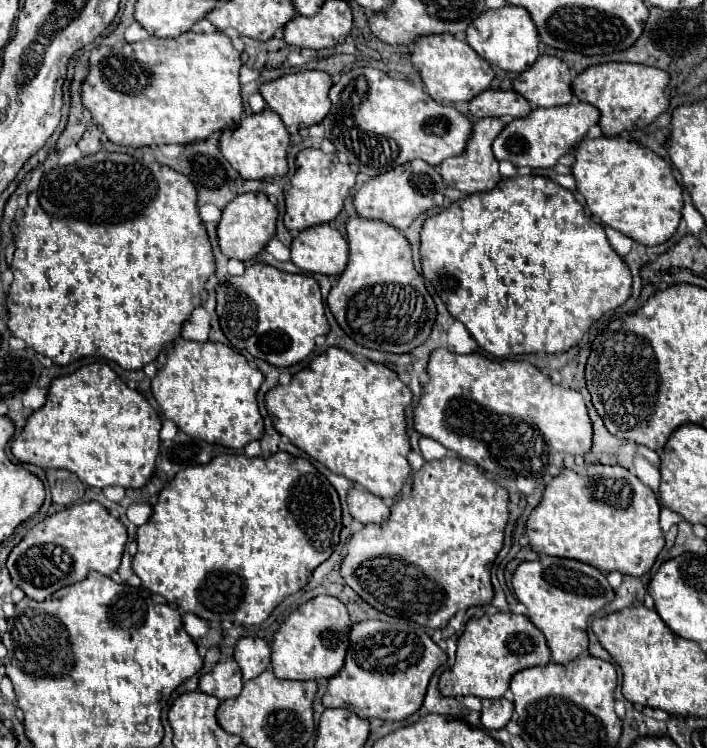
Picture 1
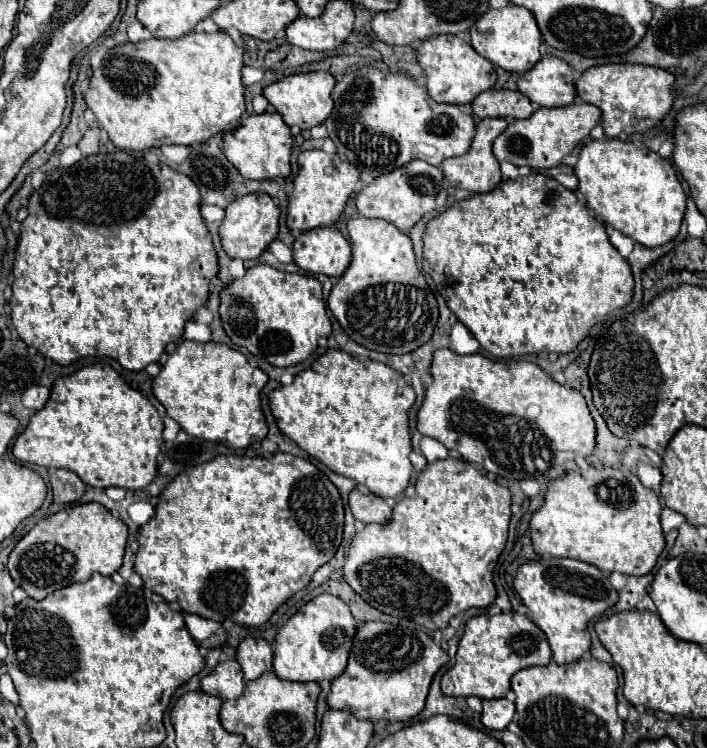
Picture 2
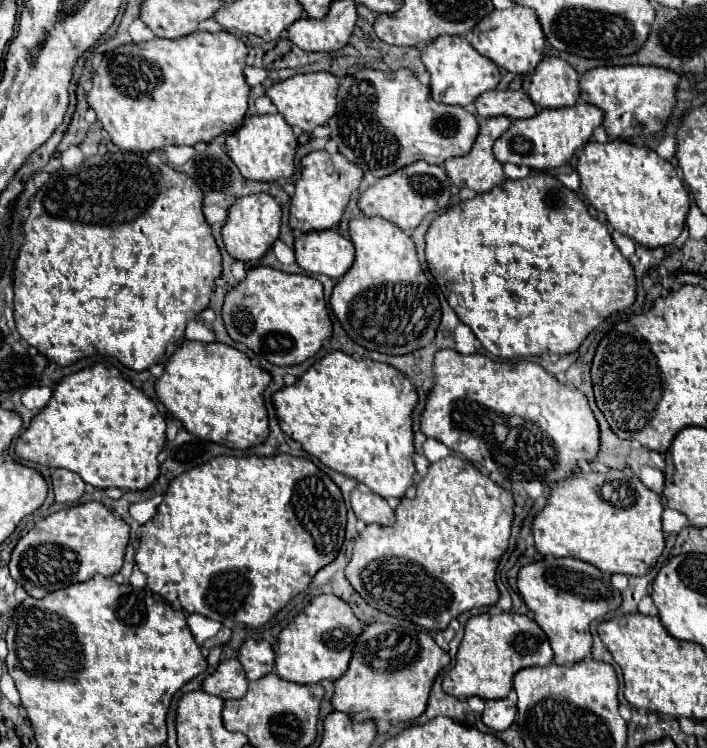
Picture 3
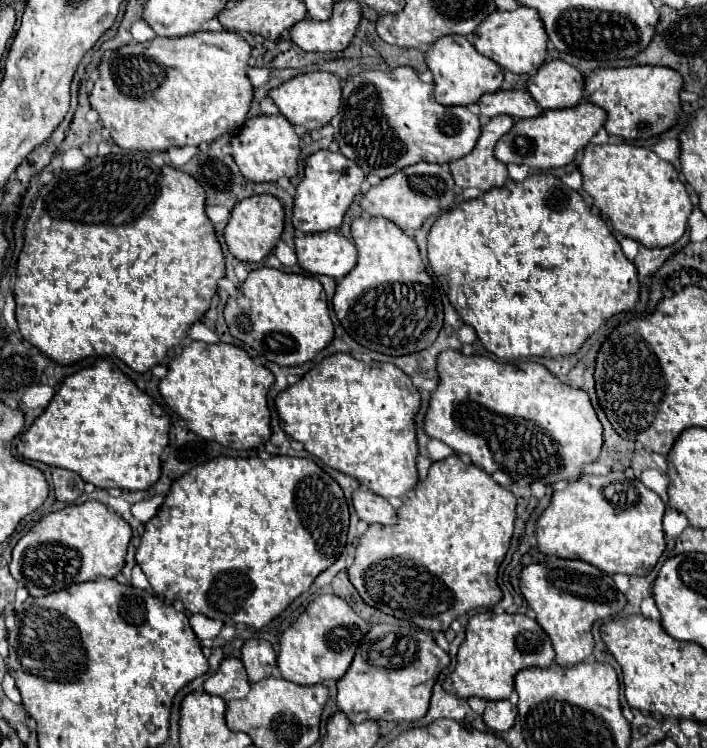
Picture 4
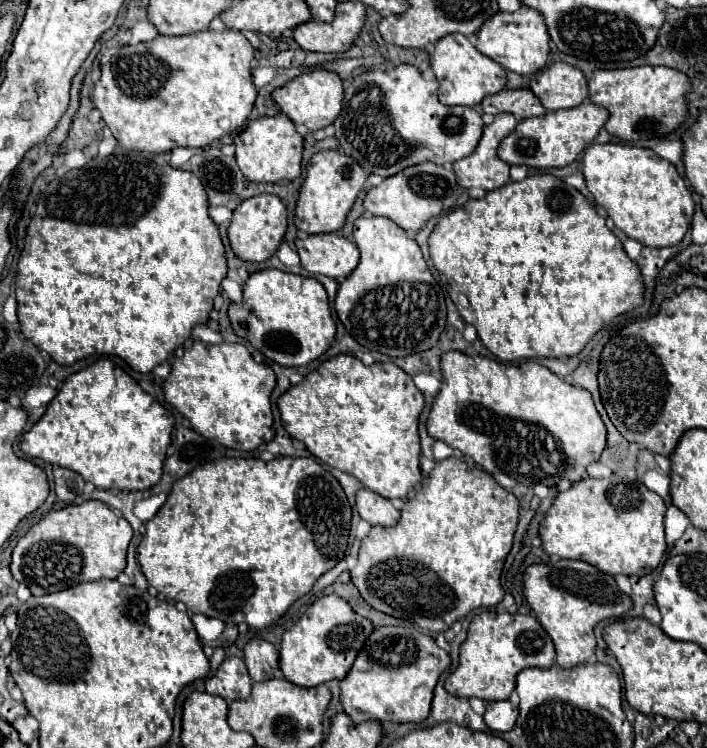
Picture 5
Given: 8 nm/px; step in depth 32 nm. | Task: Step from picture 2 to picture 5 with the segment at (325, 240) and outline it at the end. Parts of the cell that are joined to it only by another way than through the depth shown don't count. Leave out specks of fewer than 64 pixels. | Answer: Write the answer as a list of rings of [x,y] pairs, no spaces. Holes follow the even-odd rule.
[[[340,232],[310,234],[310,236],[304,236],[304,238],[298,238],[296,240],[296,250],[298,250],[300,264],[302,264],[304,270],[308,270],[312,274],[330,276],[338,282],[344,276],[348,276],[348,272],[352,272],[352,268],[356,268],[356,260],[360,260],[360,252],[356,252],[356,244],[346,240]]]

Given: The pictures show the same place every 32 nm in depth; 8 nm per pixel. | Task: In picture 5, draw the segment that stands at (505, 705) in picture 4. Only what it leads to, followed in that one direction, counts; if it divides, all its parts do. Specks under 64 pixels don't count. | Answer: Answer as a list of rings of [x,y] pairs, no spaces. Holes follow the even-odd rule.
[[[510,700],[502,702],[488,702],[484,712],[484,722],[494,732],[508,732],[514,728],[518,718],[518,706],[514,706]]]

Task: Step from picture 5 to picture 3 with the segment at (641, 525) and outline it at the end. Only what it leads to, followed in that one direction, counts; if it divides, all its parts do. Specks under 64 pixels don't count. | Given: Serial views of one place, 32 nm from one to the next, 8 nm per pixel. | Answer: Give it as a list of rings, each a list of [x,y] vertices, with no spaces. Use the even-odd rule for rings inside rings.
[[[576,470],[568,480],[560,480],[552,484],[546,506],[532,520],[532,536],[534,548],[540,554],[552,556],[570,556],[594,564],[606,574],[632,574],[644,576],[656,562],[656,558],[664,550],[664,532],[662,532],[662,502],[656,492],[646,488],[638,476],[624,470],[608,470],[608,472],[582,472]]]

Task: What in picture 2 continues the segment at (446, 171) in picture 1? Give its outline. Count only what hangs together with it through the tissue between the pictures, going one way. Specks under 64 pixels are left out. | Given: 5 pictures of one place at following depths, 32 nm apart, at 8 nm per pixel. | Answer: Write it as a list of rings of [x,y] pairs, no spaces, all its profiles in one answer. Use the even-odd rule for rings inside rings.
[[[484,118],[476,124],[476,134],[472,138],[470,150],[464,156],[454,156],[454,158],[444,160],[440,166],[444,172],[444,178],[450,182],[450,186],[454,186],[456,190],[468,190],[474,195],[490,192],[492,188],[496,188],[502,182],[498,160],[492,154],[492,142],[496,140],[496,136],[500,136],[504,132],[506,126],[508,126],[508,122],[504,118]]]

